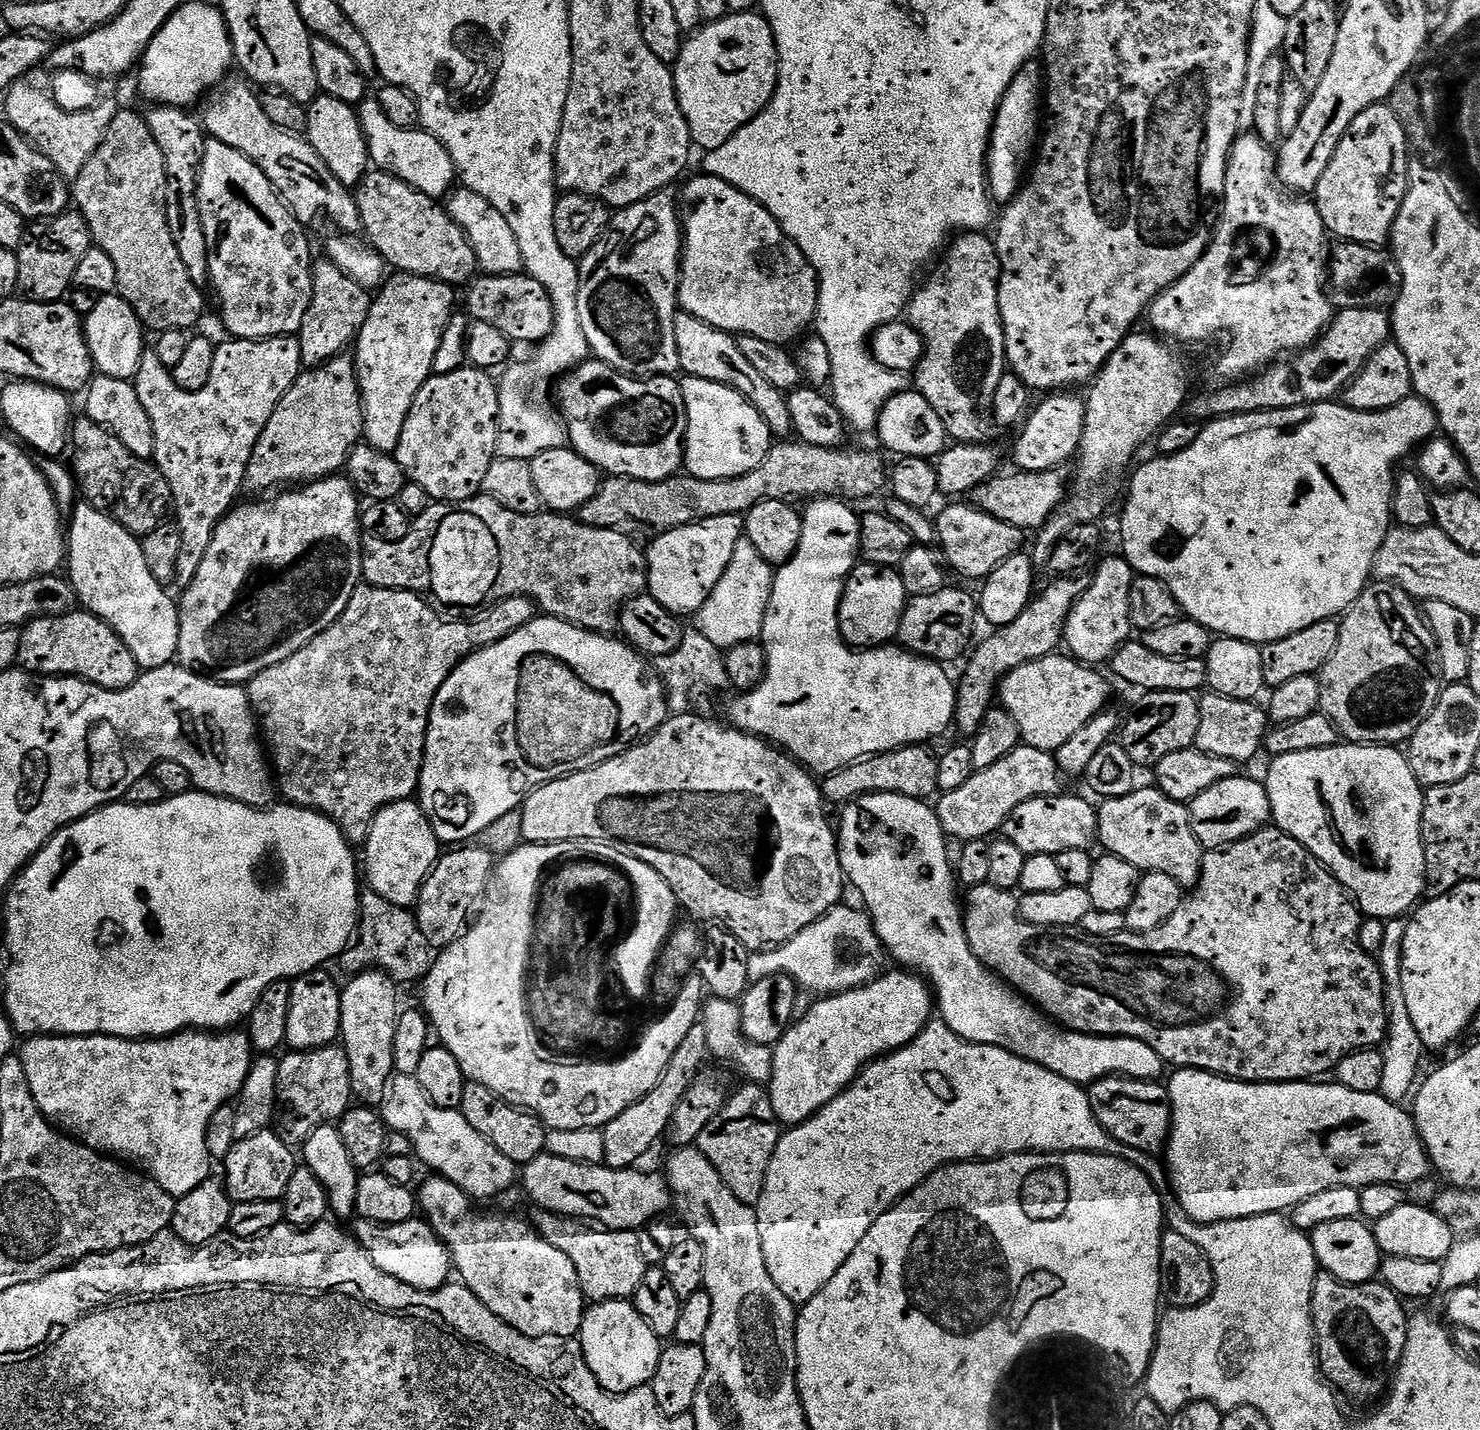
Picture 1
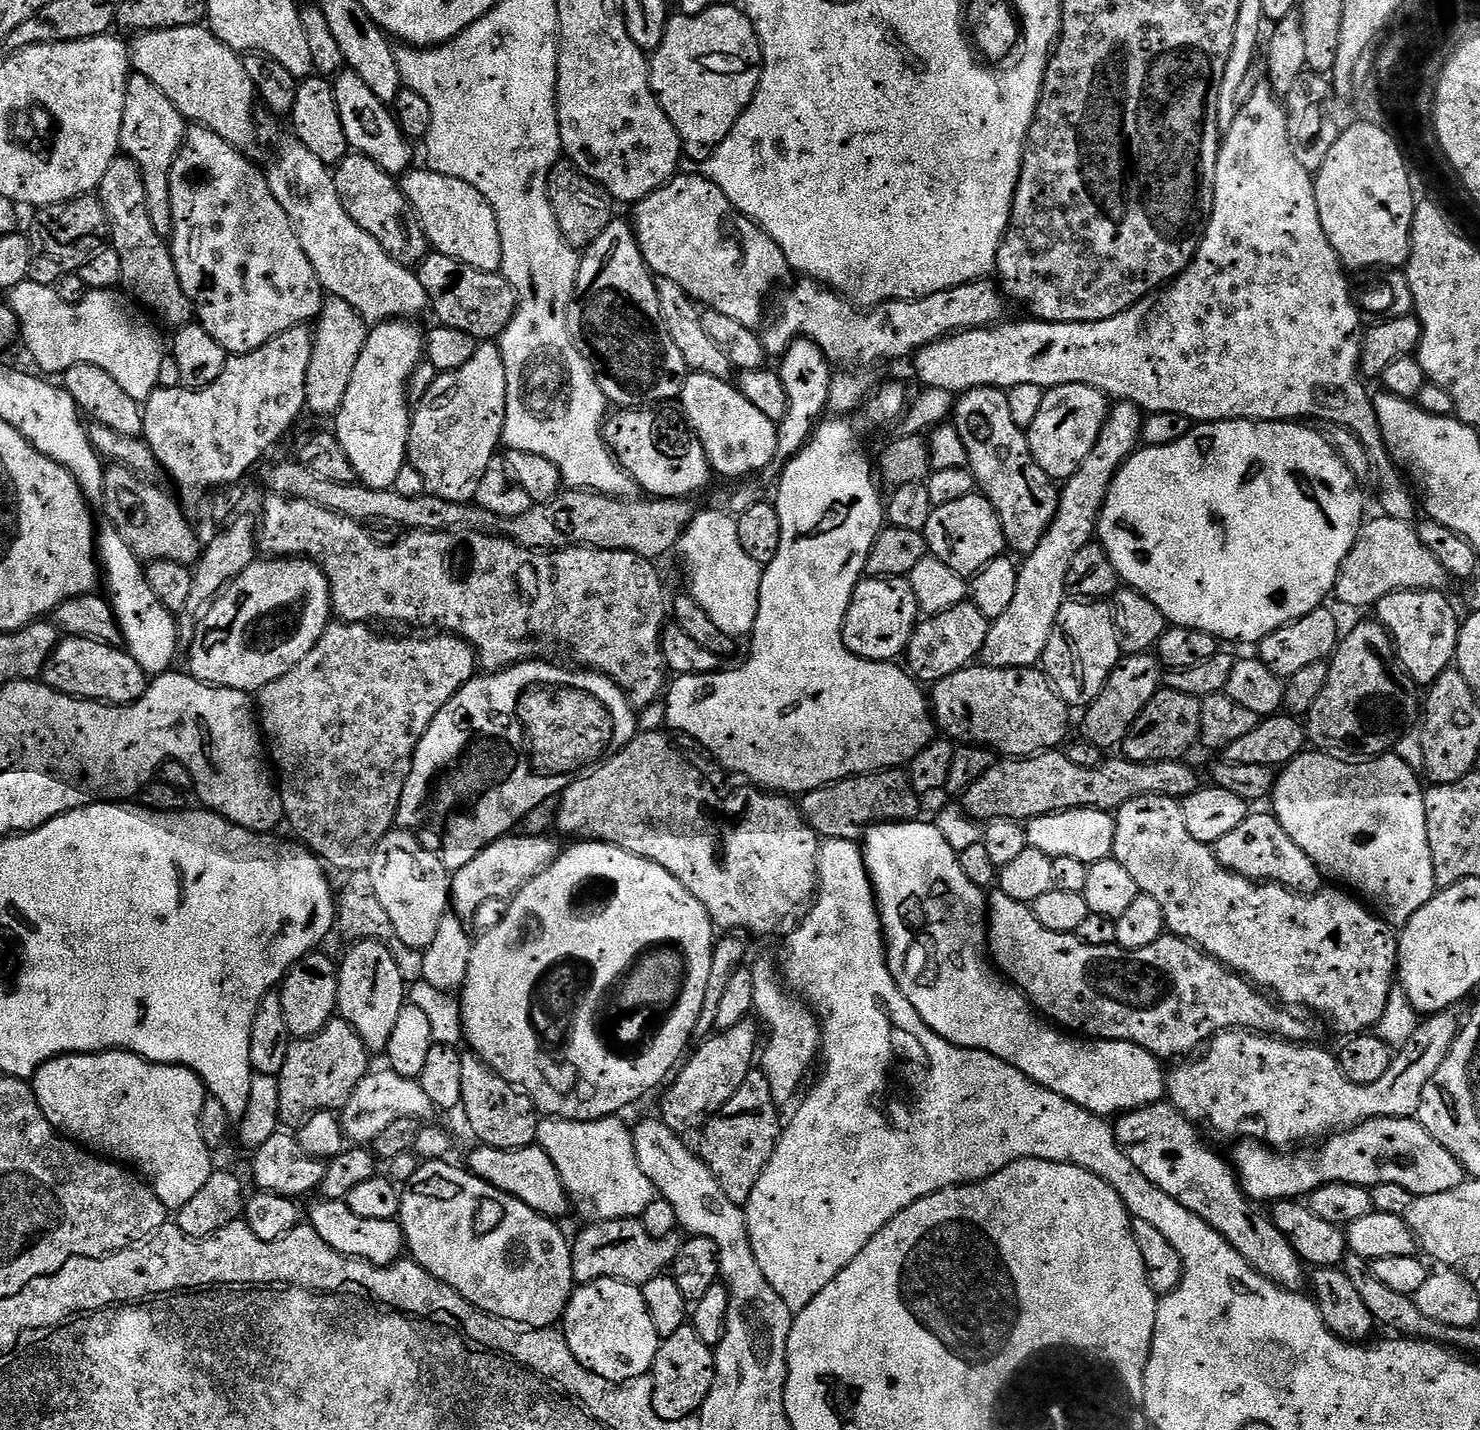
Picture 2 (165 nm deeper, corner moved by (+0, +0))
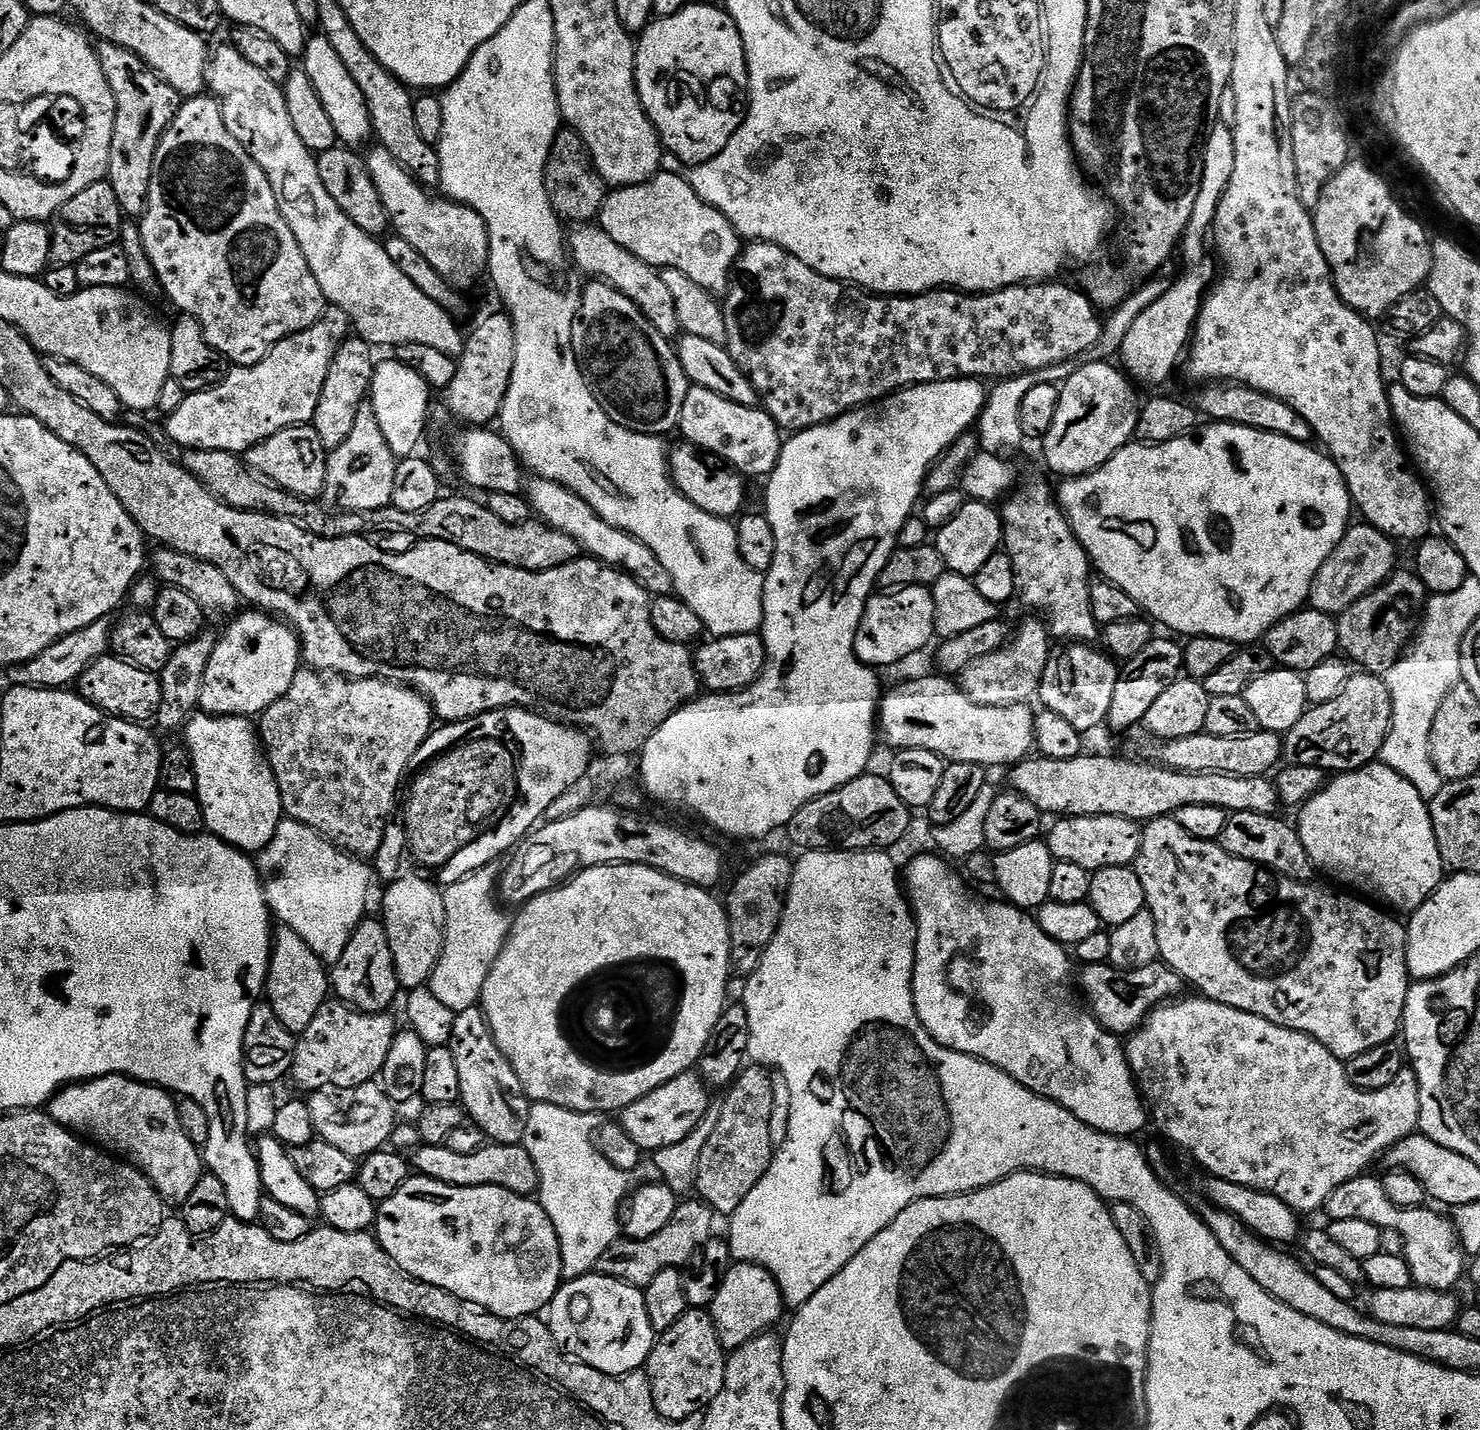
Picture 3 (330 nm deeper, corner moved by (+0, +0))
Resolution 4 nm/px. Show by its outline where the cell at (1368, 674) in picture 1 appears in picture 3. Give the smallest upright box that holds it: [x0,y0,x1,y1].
[1282,674,1392,774]

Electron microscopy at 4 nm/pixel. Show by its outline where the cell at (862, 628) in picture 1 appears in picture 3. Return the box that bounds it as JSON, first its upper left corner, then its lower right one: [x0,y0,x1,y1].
[854,586,935,670]

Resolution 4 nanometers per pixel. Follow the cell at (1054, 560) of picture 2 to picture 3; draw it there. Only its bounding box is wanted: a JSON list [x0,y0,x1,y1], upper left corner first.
[958,619,1054,706]

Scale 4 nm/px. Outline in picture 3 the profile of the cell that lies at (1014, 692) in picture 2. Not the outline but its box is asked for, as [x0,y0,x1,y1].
[878,674,1036,770]

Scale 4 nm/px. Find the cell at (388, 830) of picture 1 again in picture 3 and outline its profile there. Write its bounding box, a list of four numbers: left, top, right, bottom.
[382,875,444,990]

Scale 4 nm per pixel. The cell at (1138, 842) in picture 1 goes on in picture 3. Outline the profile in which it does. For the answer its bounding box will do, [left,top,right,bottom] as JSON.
[1134,816,1410,1062]

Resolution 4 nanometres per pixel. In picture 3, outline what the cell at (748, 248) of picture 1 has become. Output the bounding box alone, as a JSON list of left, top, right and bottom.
[598,170,742,294]

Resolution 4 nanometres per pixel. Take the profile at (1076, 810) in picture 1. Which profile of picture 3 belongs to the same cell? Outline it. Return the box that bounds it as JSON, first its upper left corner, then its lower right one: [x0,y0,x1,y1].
[1046,816,1141,873]

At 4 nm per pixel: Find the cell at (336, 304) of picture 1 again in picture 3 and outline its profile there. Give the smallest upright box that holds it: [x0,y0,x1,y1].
[312,334,377,450]

